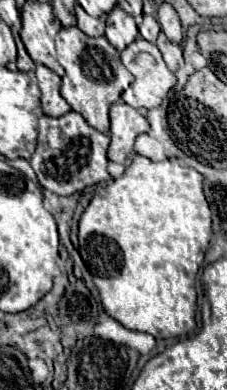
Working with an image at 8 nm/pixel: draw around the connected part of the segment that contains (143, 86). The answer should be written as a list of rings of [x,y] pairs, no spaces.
[[[137,38],[133,44],[129,44],[123,52],[121,52],[121,62],[123,66],[135,76],[133,84],[131,84],[131,90],[137,98],[137,102],[127,102],[131,104],[133,108],[157,108],[161,104],[161,100],[167,96],[167,92],[175,86],[175,74],[165,66],[163,58],[161,58],[161,52],[155,44],[147,42],[145,38]]]

